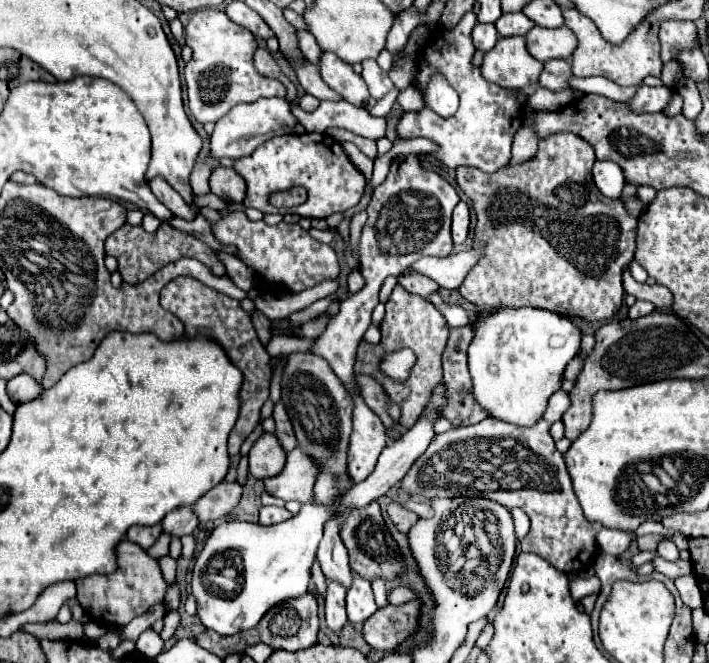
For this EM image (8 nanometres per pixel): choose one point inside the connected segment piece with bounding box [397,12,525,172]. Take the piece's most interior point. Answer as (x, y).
(480, 134)

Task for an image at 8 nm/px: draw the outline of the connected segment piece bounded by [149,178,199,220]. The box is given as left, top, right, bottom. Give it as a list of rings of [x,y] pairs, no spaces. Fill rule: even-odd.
[[[153,178],[149,182],[149,188],[163,204],[167,204],[169,210],[175,212],[175,216],[179,216],[183,220],[193,220],[199,214],[199,208],[193,208],[191,204],[187,204],[177,190],[173,190],[169,184],[165,184],[165,180]]]

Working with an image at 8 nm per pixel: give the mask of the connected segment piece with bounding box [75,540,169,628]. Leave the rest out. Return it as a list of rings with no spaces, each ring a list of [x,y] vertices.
[[[121,540],[115,546],[115,556],[117,556],[117,570],[109,576],[89,576],[89,578],[79,578],[77,584],[77,600],[83,606],[83,610],[91,616],[101,626],[115,628],[129,624],[133,618],[145,614],[151,606],[165,602],[165,594],[169,590],[169,582],[163,578],[161,568],[155,558],[151,558],[141,546]]]

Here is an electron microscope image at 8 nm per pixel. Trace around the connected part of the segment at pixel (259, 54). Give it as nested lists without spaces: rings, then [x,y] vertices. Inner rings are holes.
[[[257,48],[257,52],[254,54],[254,65],[261,76],[275,78],[275,80],[279,80],[279,82],[287,88],[287,100],[289,100],[289,102],[295,100],[295,86],[293,86],[293,84],[289,82],[289,78],[279,70],[277,62],[273,60],[273,56],[267,48]]]

